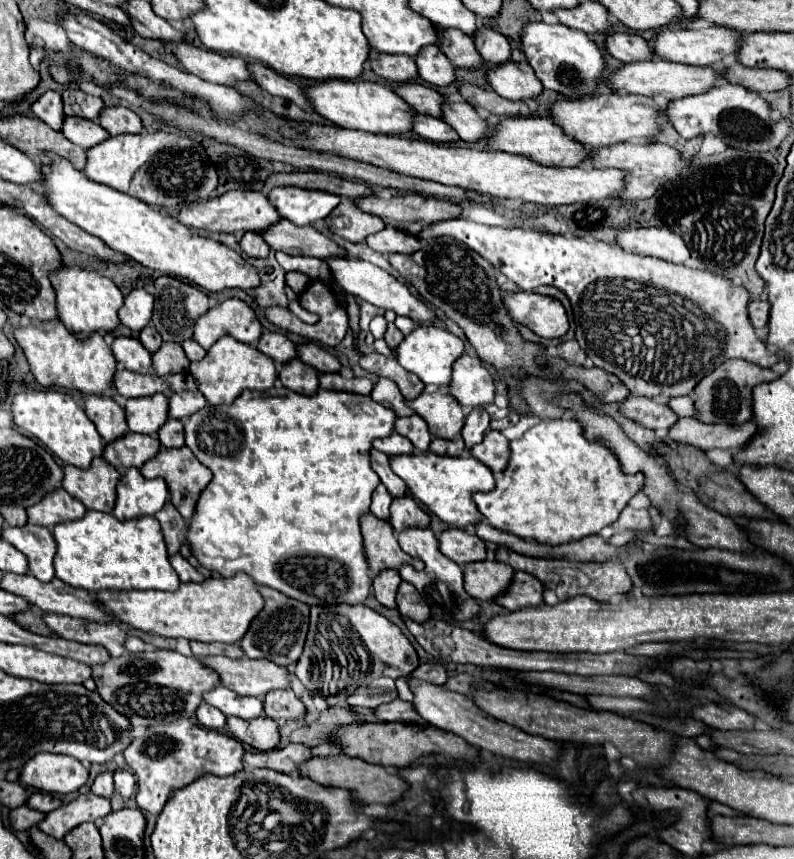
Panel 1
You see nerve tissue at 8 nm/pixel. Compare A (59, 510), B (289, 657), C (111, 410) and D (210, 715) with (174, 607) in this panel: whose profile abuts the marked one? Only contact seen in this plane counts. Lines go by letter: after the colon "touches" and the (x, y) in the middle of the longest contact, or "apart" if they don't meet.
A: apart
B: touches (256, 614)
C: apart
D: apart

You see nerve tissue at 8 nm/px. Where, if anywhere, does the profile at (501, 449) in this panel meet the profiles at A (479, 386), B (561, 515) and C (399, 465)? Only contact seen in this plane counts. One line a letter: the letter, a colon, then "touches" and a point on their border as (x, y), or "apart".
A: apart
B: touches (508, 460)
C: touches (484, 464)

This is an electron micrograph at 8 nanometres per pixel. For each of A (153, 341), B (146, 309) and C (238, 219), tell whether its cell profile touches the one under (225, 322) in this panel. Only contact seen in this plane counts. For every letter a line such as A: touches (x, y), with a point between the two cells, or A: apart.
A: apart
B: apart
C: apart

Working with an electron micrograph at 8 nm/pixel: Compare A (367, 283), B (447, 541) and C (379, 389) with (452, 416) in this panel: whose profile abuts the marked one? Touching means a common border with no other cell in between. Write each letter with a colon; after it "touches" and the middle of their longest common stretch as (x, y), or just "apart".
A: apart
B: apart
C: touches (411, 408)

